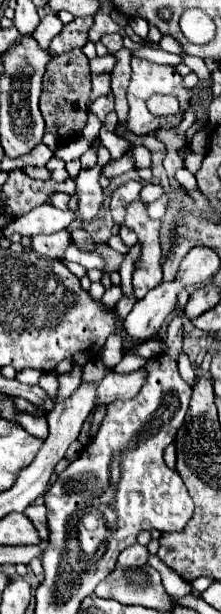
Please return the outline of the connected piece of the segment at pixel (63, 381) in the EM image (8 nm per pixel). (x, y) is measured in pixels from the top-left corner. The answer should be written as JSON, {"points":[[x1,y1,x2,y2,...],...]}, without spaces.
{"points":[[72,367,70,373,58,375,56,401,64,401,66,397,70,397,70,393,74,393,74,389,78,389,78,385,80,385,80,375,82,375,82,367]]}

